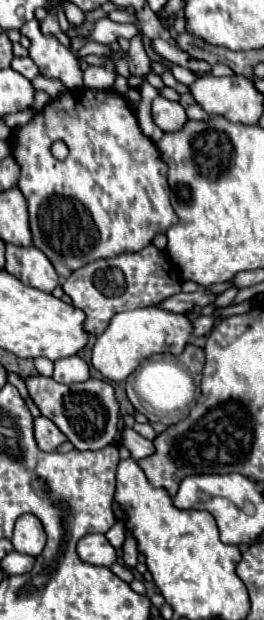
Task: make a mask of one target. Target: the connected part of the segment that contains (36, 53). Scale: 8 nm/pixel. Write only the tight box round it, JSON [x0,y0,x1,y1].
[21,19,83,91]

